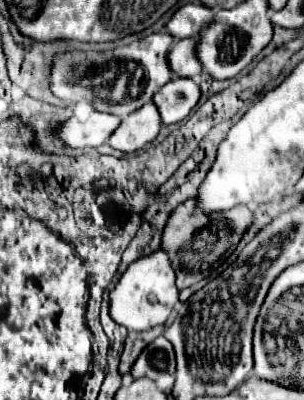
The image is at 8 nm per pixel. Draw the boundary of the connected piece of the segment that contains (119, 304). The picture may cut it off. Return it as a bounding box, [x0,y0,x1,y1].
[111,249,179,331]

